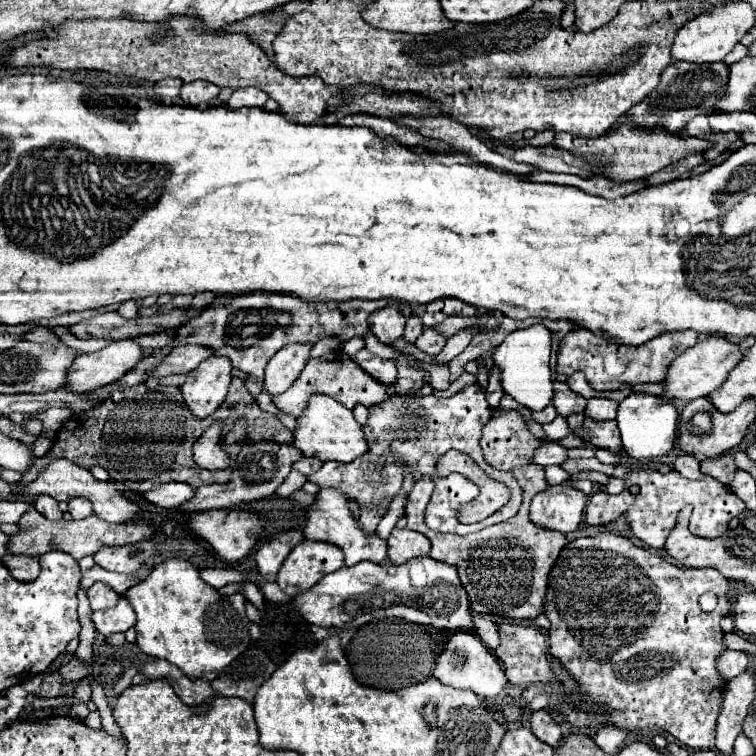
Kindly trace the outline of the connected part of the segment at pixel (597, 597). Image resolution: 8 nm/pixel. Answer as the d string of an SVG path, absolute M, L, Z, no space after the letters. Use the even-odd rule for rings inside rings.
M599 532L597 536L587 536L587 538L575 538L573 542L569 542L555 566L549 572L549 580L547 580L547 594L545 594L545 616L551 622L549 628L549 652L553 656L557 656L563 666L575 676L575 680L581 684L581 696L575 702L561 702L557 704L557 708L565 714L565 720L571 722L573 726L579 728L597 728L601 724L615 724L619 728L625 730L661 730L667 732L671 736L675 736L681 744L689 746L689 748L713 748L715 746L715 720L719 716L721 704L723 704L723 690L725 690L725 682L719 678L717 670L715 670L715 658L721 654L723 646L723 632L719 626L719 618L727 616L731 610L729 598L727 598L729 590L727 590L727 580L713 568L683 568L683 566L675 566L669 560L661 558L659 554L655 554L653 550L647 548L637 548L629 538L625 536L617 536L613 532ZM705 592L715 592L717 596L717 606L715 610L707 612L701 608L699 598Z

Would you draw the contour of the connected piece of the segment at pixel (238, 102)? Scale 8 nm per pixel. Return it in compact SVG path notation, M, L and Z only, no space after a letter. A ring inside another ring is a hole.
M247 86L247 88L237 88L233 92L233 96L229 98L229 106L231 108L241 108L241 106L265 106L267 102L267 94L255 86Z

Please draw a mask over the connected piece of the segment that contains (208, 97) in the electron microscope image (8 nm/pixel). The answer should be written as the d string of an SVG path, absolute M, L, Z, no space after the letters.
M197 80L197 82L183 84L181 100L183 100L187 106L205 106L205 104L209 104L213 98L217 98L219 92L221 92L221 86L213 86L211 82Z

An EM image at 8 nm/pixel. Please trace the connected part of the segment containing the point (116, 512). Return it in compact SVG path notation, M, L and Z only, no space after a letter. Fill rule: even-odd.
M55 458L55 460L51 460L47 466L43 466L43 468L39 470L39 478L37 478L37 480L33 480L33 482L29 482L29 484L15 482L15 484L9 484L9 488L11 488L9 498L17 498L17 500L23 500L23 502L25 502L25 500L33 500L33 498L39 496L39 494L51 494L51 496L57 498L59 502L61 502L61 500L69 500L69 498L73 498L73 496L85 496L85 498L91 500L93 512L95 512L99 518L107 520L107 522L123 522L123 520L131 520L133 516L139 514L139 508L137 508L133 502L129 502L129 500L123 496L123 492L115 488L113 482L99 482L99 480L95 480L93 474L91 474L87 468L77 466L75 462L71 462L71 460L67 460L67 458Z

